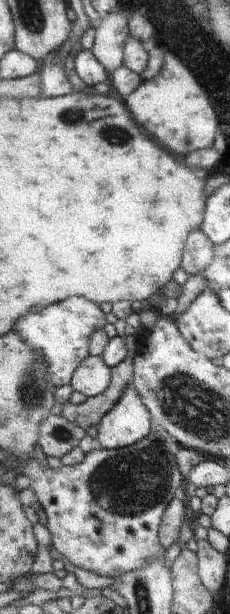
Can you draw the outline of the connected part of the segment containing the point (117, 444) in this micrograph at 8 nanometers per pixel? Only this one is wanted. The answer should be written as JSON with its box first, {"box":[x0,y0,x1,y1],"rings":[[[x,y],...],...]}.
{"box":[96,385,153,449],"rings":[[[131,385],[118,405],[97,426],[96,445],[102,449],[123,449],[140,443],[153,431],[153,418]]]}

